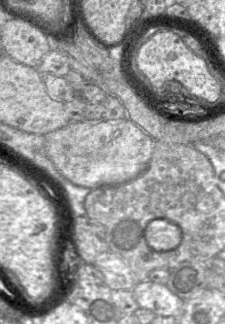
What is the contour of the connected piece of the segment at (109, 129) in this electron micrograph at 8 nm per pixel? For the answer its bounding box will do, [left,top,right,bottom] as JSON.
[45,119,155,189]

